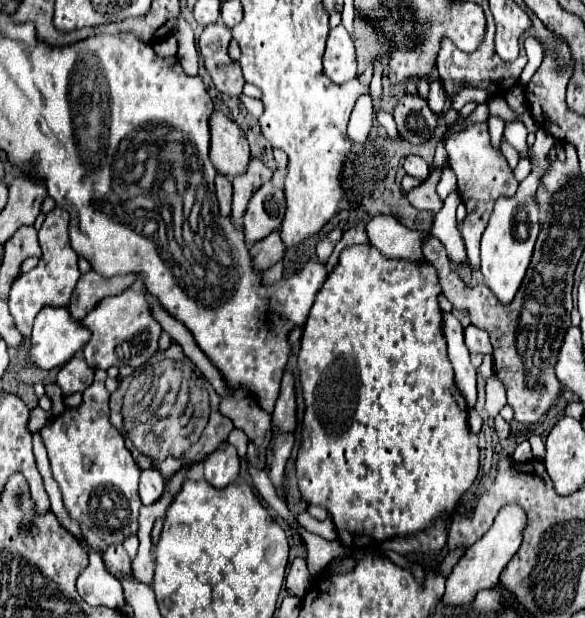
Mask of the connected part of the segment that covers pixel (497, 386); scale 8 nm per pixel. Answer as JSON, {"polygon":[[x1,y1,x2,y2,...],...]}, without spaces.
{"polygon":[[490,377,486,381,486,413,490,417,496,417,500,413,500,409,506,405,506,393,504,393,504,385,500,383,500,379]]}

